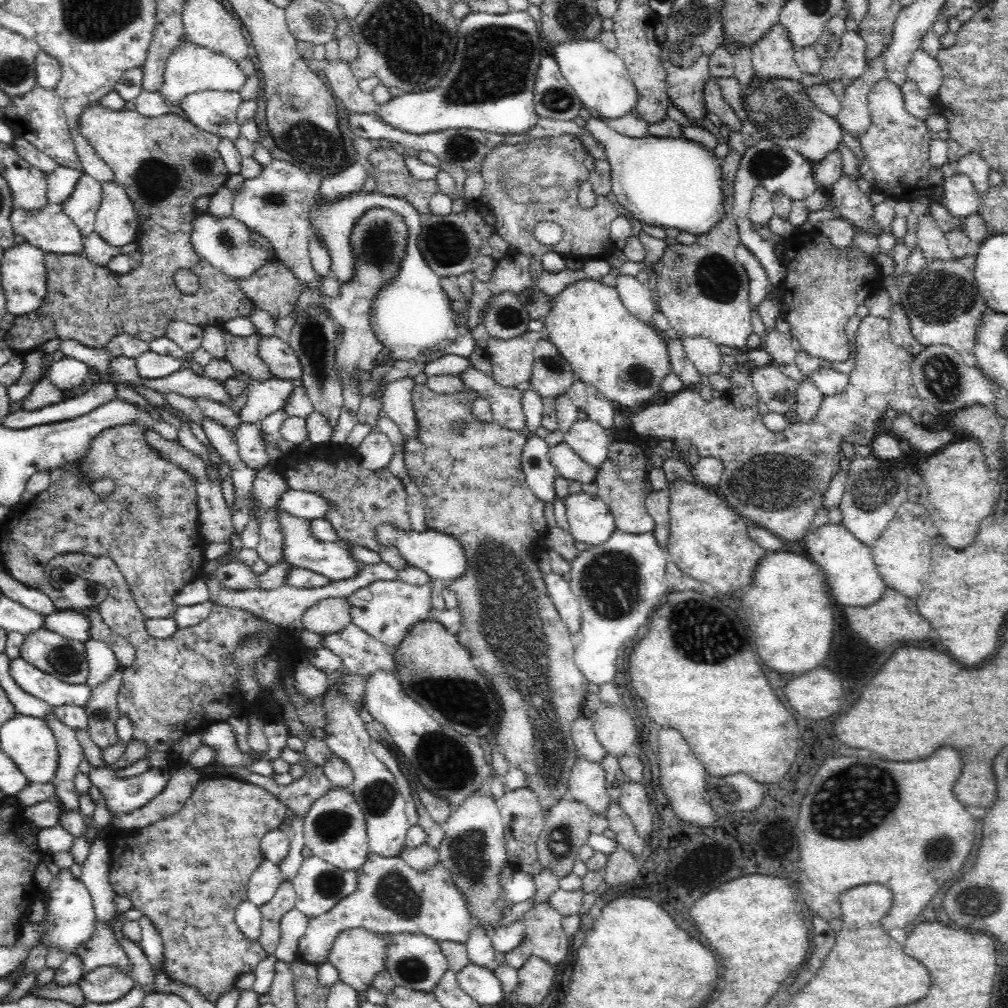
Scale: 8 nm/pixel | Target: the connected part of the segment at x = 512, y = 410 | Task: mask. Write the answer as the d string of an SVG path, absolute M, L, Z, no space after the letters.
M471 366L460 374L464 385L481 395L490 403L498 427L508 430L523 431L525 416L521 407L521 394L514 387L502 387L494 383L488 375L473 370Z

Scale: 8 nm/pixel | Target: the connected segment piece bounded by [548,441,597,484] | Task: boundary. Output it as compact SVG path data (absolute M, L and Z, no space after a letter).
M566 441L549 447L548 457L555 471L562 478L581 482L581 484L595 482L597 470L588 463L584 463Z

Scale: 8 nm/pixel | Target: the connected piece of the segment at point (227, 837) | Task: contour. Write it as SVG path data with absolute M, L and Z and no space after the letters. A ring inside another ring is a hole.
M216 775L216 778L204 778L199 780L198 784L191 792L190 799L185 802L184 807L180 812L172 814L170 818L164 818L160 822L154 822L144 828L140 828L138 832L134 830L120 830L122 838L108 838L107 844L110 846L124 846L124 848L110 848L110 874L109 880L112 889L120 896L127 896L132 901L132 906L143 912L153 925L158 930L164 946L164 956L162 957L161 968L166 973L170 980L175 980L184 983L190 987L196 988L208 999L208 1002L216 1002L219 996L233 989L236 980L247 972L254 972L257 964L268 956L267 952L257 942L257 940L249 940L240 930L239 925L235 923L235 908L240 904L240 901L247 899L247 886L252 878L254 870L262 864L265 857L261 851L262 838L268 832L278 829L287 817L287 808L278 798L275 798L272 793L266 792L266 789L257 784L250 784L242 779L232 778L228 775Z

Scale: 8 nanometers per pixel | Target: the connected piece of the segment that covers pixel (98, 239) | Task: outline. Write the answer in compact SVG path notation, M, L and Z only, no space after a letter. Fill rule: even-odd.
M91 232L88 236L83 237L83 252L82 254L88 257L92 264L95 264L99 269L106 269L106 266L112 258L120 254L129 254L136 251L138 248L136 240L125 244L124 246L112 246L96 232Z

